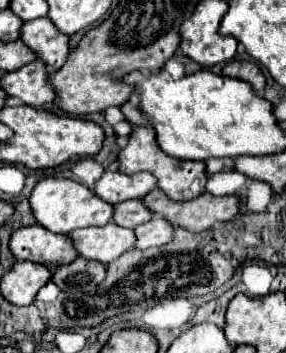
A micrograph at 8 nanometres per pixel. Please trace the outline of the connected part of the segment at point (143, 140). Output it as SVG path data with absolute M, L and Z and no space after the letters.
M135 126L133 128L133 132L129 136L129 144L119 152L119 162L121 162L119 170L125 174L137 174L143 170L153 172L153 176L157 176L157 186L173 200L191 200L205 192L205 184L207 184L205 164L189 162L189 160L175 160L173 156L167 156L159 148L155 130L151 130L151 126Z

